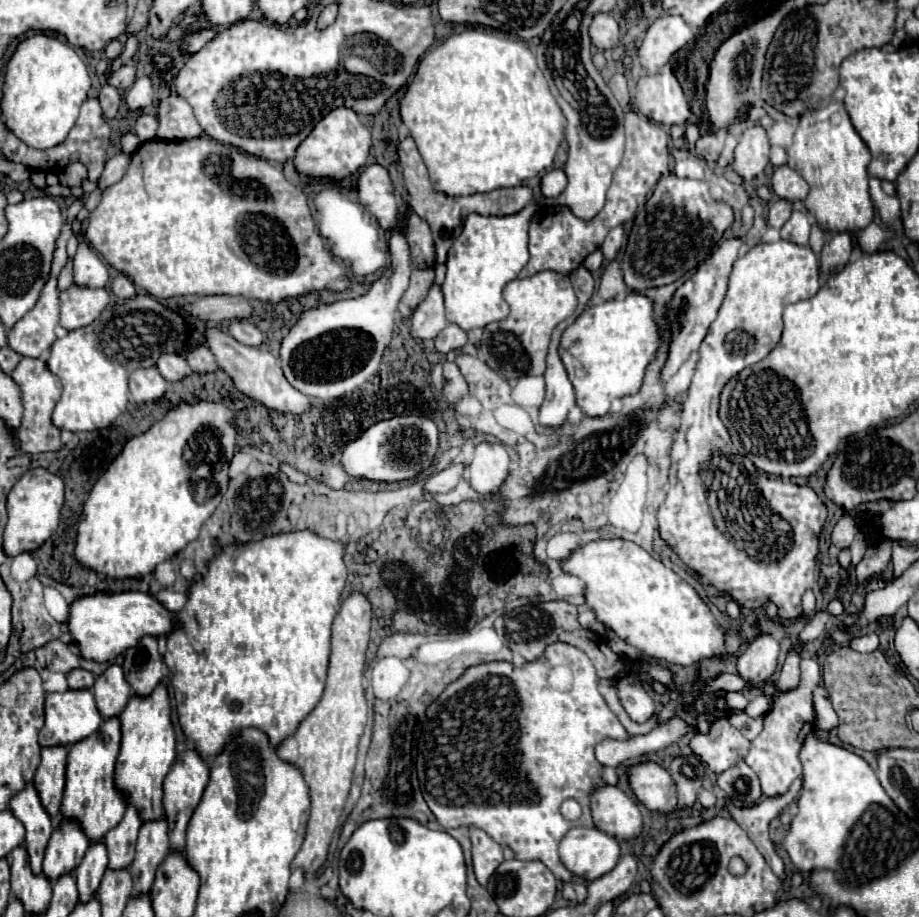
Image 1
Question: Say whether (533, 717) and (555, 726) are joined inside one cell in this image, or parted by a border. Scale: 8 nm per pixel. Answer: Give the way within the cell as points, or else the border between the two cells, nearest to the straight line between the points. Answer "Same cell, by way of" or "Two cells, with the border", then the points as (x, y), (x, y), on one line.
Same cell, by way of (547, 721)

